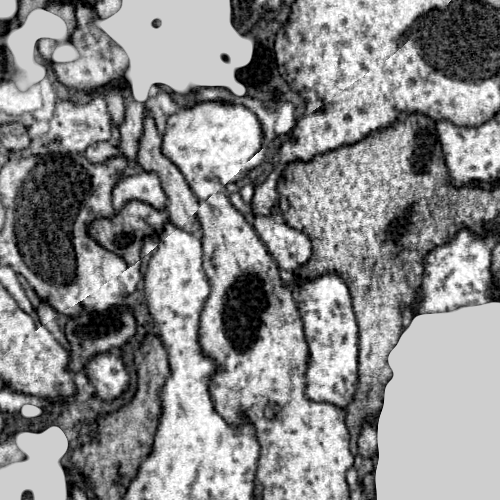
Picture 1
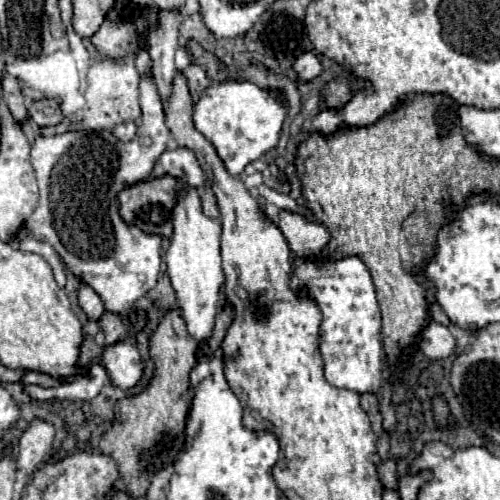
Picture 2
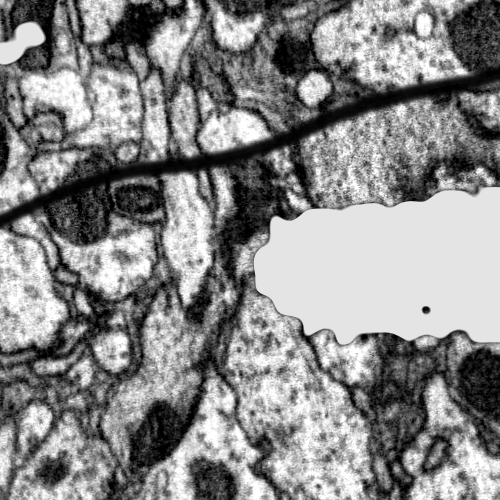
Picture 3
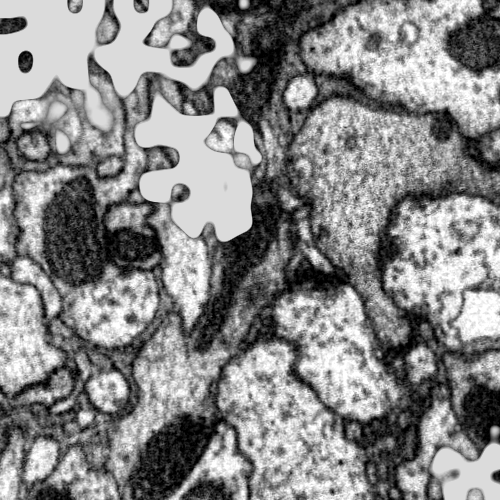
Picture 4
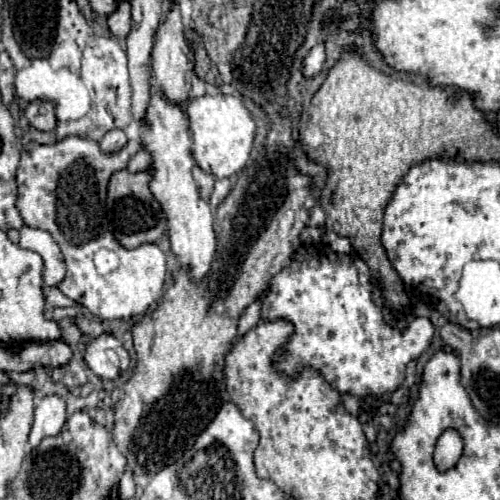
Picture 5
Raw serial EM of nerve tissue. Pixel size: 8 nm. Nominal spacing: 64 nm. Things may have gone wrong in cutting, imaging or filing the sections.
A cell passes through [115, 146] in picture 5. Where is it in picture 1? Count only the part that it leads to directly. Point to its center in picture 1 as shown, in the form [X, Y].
[98, 153]

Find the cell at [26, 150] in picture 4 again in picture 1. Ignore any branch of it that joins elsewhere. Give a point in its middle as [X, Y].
[14, 137]

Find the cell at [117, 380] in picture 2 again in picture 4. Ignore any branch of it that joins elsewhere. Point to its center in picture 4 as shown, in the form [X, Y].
[108, 392]

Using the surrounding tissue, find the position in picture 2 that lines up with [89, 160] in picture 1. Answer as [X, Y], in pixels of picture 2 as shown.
[124, 134]

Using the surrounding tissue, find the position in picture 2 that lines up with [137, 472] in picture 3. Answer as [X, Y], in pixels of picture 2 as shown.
[141, 482]

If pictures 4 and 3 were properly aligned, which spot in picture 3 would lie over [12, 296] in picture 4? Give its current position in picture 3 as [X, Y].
[11, 247]

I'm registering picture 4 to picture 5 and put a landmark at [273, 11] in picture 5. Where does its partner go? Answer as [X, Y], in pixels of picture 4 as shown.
[262, 40]

